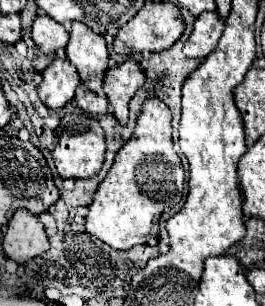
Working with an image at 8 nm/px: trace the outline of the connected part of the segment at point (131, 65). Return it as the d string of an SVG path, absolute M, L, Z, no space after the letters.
M127 60L105 72L103 90L113 106L113 116L121 126L127 124L127 106L133 94L145 84L145 74L135 60Z

